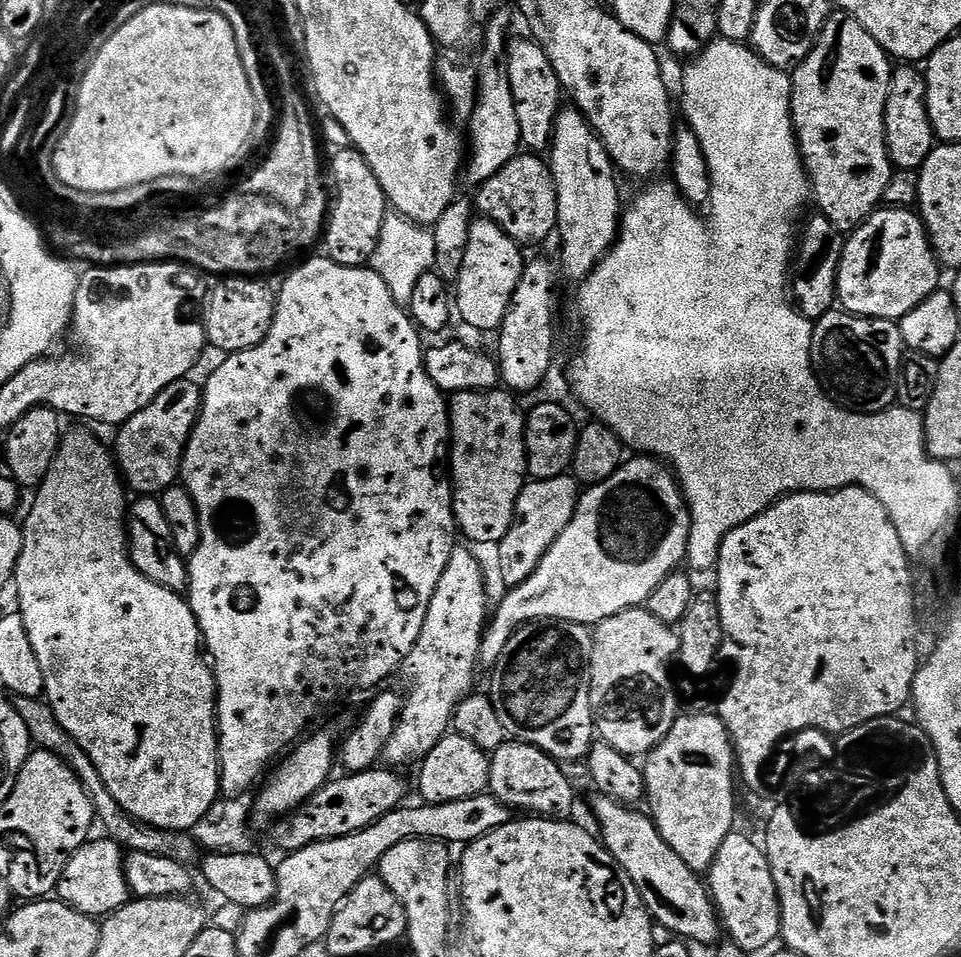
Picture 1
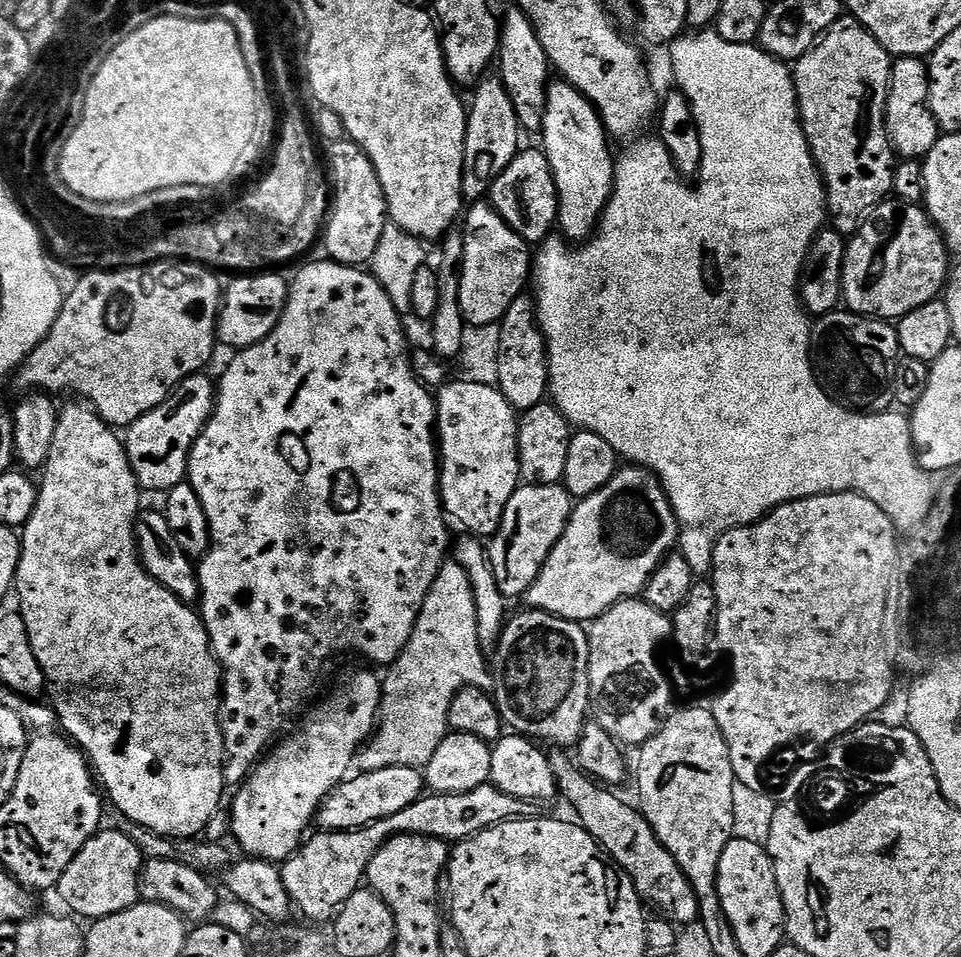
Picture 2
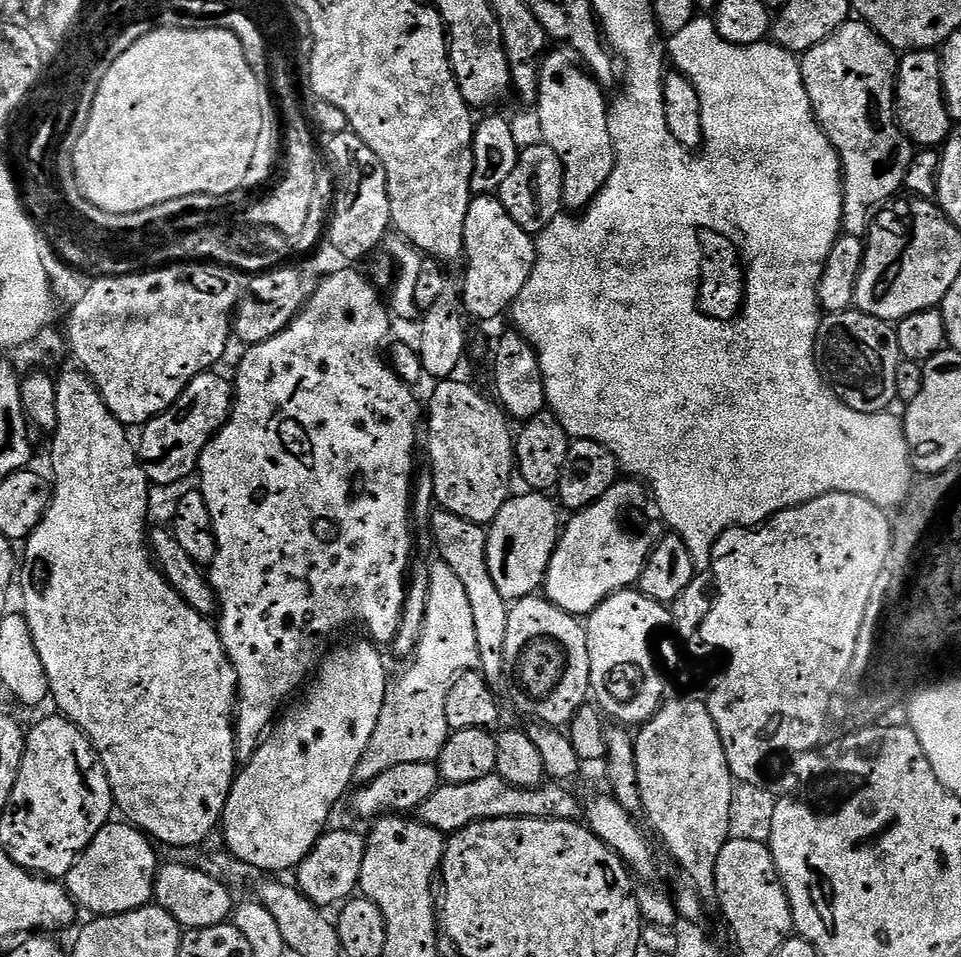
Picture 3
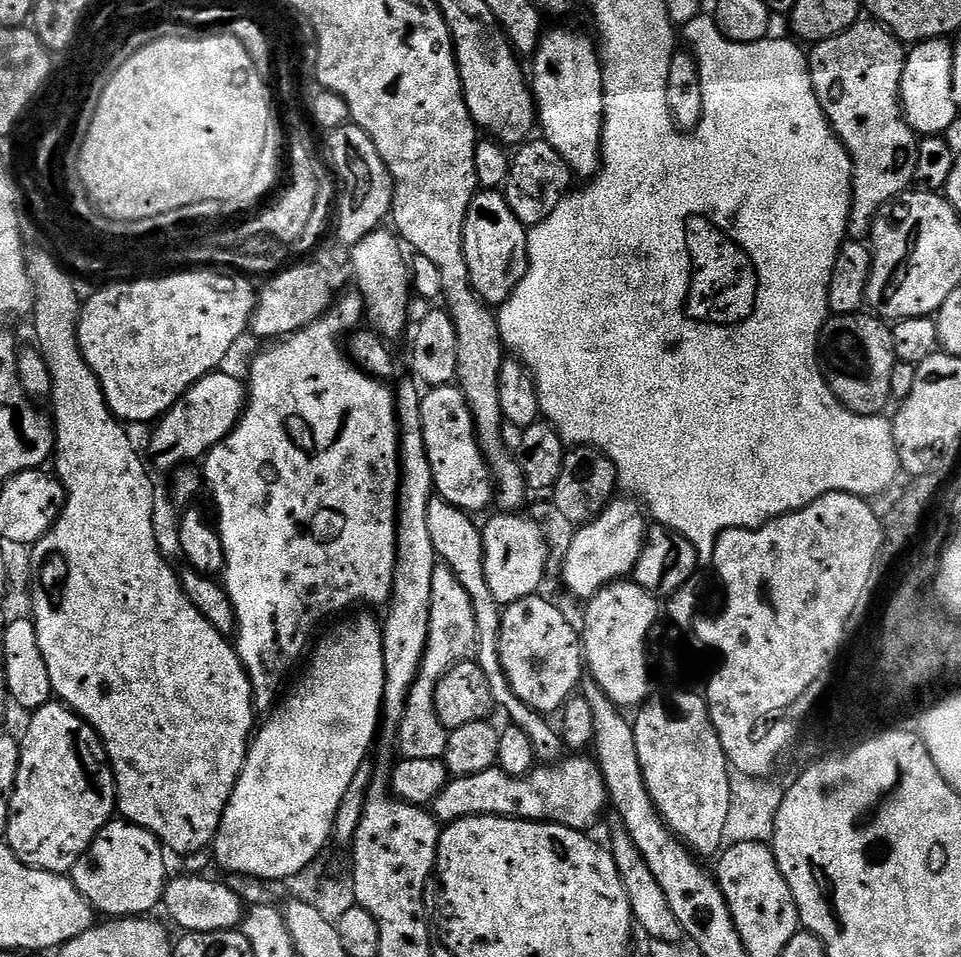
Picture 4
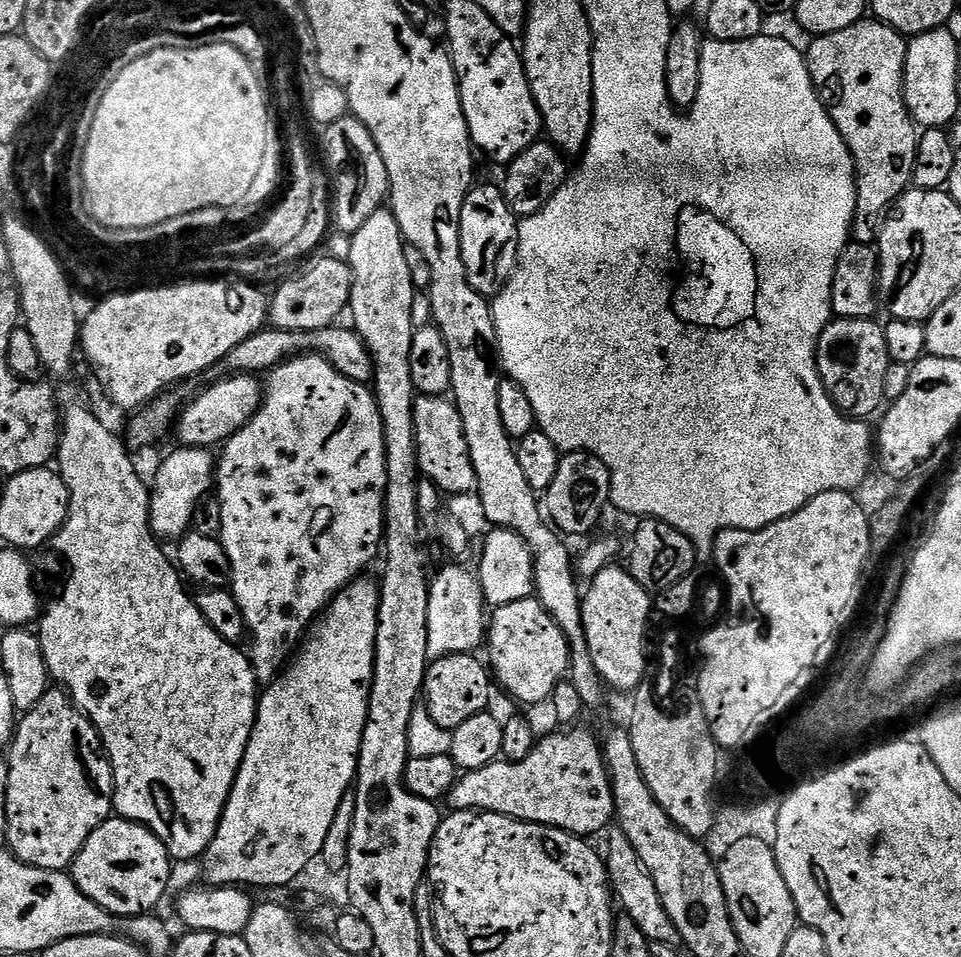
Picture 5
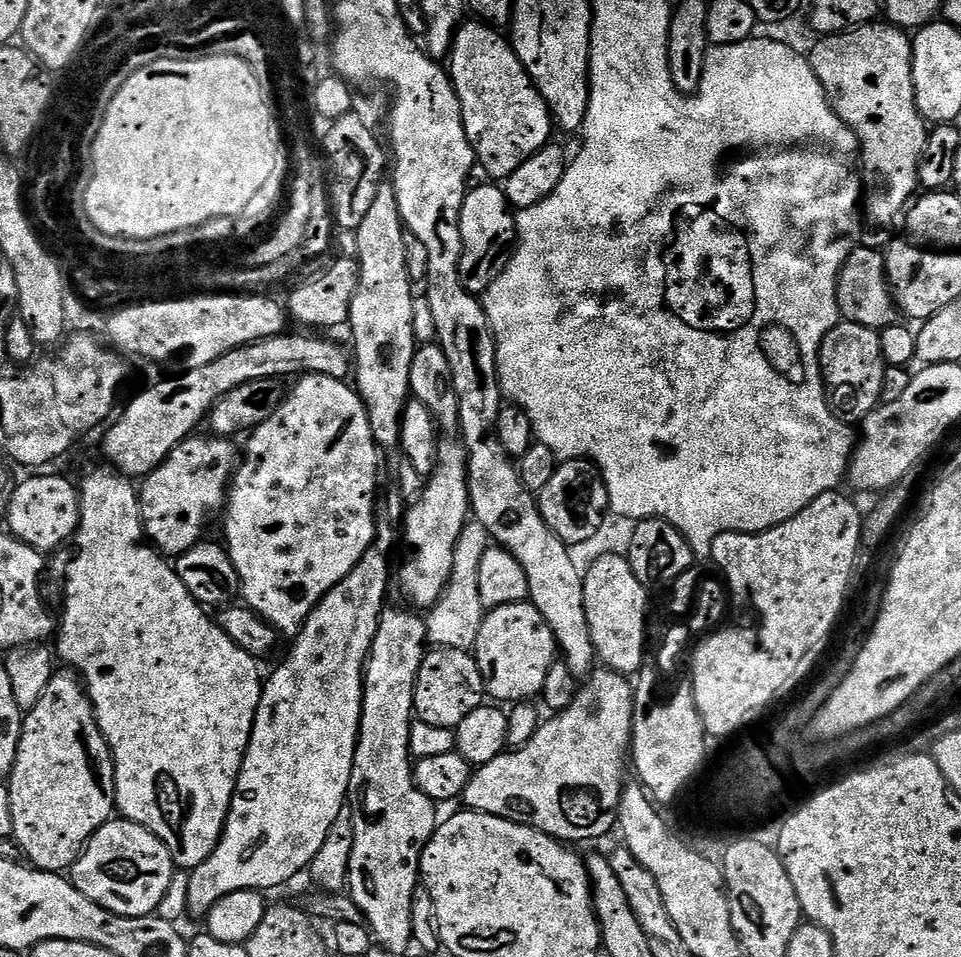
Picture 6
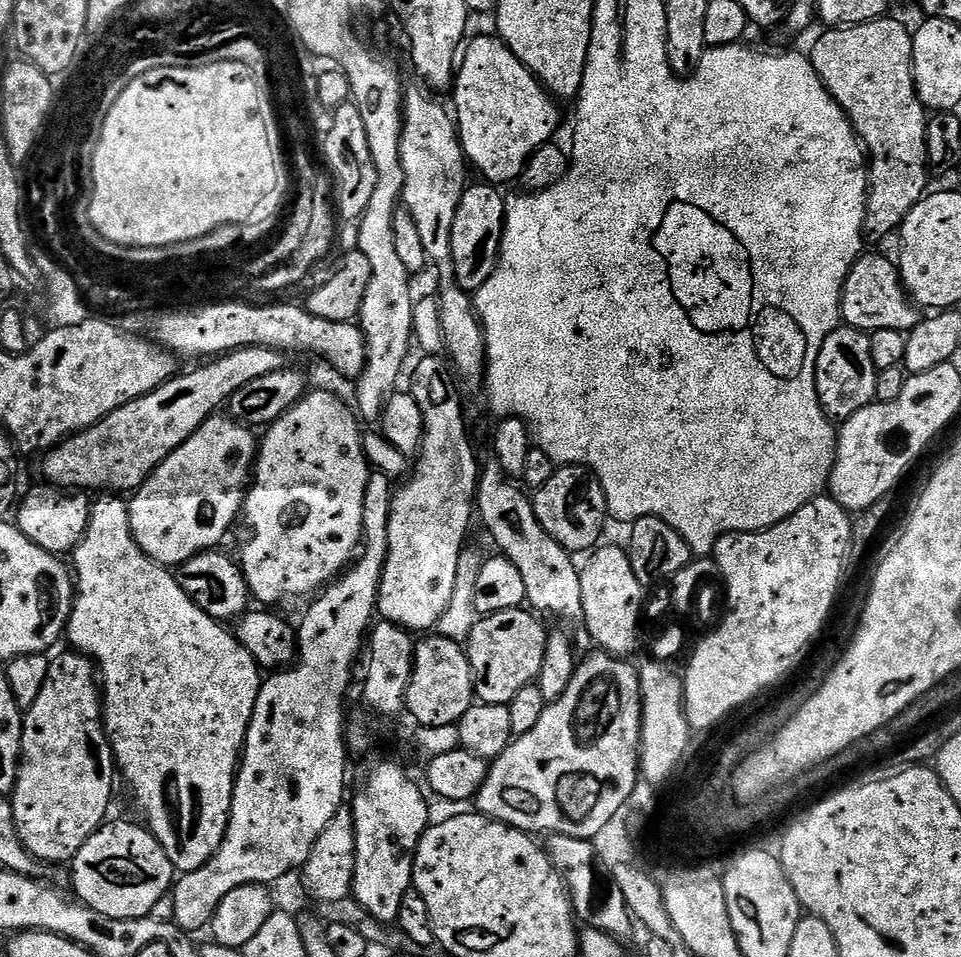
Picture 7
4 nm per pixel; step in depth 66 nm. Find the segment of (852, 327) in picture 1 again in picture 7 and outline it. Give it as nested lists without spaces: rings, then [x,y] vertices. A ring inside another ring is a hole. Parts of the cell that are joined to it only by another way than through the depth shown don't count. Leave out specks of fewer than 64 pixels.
[[[836,328],[822,342],[816,359],[816,393],[822,410],[833,422],[849,420],[858,410],[875,401],[874,386],[877,370],[874,358],[870,358],[870,335],[856,328]]]

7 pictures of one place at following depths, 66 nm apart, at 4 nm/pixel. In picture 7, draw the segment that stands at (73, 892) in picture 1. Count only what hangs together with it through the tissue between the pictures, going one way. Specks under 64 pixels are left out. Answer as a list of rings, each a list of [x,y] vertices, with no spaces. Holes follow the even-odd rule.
[[[105,823],[84,843],[70,861],[72,888],[79,903],[110,918],[143,920],[151,917],[160,899],[169,895],[174,869],[164,847],[147,827],[136,824]]]

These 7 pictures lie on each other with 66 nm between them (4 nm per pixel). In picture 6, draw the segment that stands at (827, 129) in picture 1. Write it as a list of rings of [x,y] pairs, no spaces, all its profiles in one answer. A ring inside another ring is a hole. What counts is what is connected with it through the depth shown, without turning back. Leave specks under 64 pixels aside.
[[[887,22],[863,24],[860,28],[851,28],[848,32],[839,32],[817,41],[810,51],[814,74],[828,96],[828,103],[836,111],[836,117],[856,135],[860,144],[858,164],[862,169],[862,216],[866,221],[862,244],[865,248],[880,250],[889,243],[888,227],[896,219],[901,219],[902,213],[917,195],[920,182],[918,166],[930,131],[914,98],[912,42],[905,29]]]

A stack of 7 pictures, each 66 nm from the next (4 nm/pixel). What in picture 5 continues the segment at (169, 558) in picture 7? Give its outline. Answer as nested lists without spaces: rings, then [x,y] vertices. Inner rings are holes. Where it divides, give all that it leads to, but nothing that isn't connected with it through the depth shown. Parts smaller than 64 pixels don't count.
[[[177,447],[177,452],[172,452],[160,464],[160,469],[156,472],[156,481],[151,481],[150,495],[150,522],[153,533],[165,541],[179,541],[193,527],[192,515],[196,512],[196,507],[200,504],[200,499],[204,495],[211,493],[214,488],[214,477],[216,475],[217,457],[207,448],[185,448]]]

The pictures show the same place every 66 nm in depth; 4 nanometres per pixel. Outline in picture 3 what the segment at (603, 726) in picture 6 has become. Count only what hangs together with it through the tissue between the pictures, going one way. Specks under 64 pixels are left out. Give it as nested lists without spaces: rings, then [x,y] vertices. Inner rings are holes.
[[[495,774],[486,778],[478,778],[474,782],[441,783],[440,788],[434,790],[434,794],[430,794],[430,798],[426,798],[426,802],[422,802],[422,806],[418,809],[418,819],[426,826],[445,834],[457,832],[466,826],[477,824],[480,820],[501,820],[502,818],[510,818],[511,820],[576,820],[582,812],[581,801],[579,799],[576,801],[564,788],[567,787],[556,782],[548,782],[538,788],[515,788],[513,784],[508,784],[501,776]]]

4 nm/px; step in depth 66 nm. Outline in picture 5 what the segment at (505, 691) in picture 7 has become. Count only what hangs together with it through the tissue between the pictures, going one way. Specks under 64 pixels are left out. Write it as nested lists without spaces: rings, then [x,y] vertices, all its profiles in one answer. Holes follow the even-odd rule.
[[[529,598],[522,602],[510,602],[491,613],[490,623],[486,628],[487,663],[493,677],[513,696],[524,704],[540,704],[549,699],[557,686],[568,675],[568,643],[554,618],[540,605],[539,600]]]

